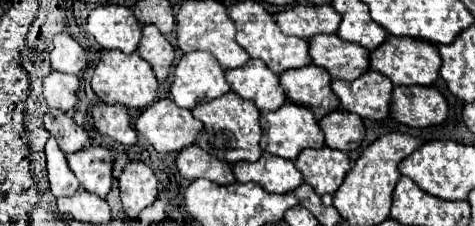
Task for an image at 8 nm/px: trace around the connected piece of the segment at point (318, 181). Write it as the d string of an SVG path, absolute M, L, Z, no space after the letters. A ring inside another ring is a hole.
M332 147L306 149L300 153L300 157L296 157L294 163L304 177L304 183L308 183L318 195L332 195L342 185L350 169L348 155Z

